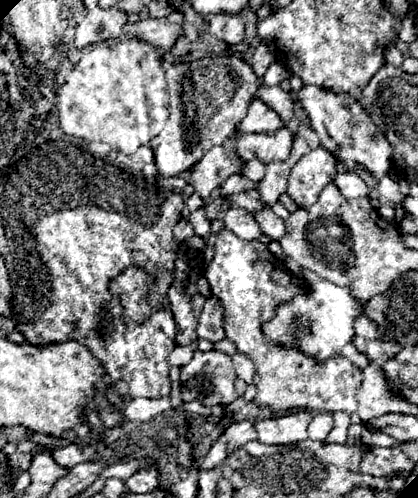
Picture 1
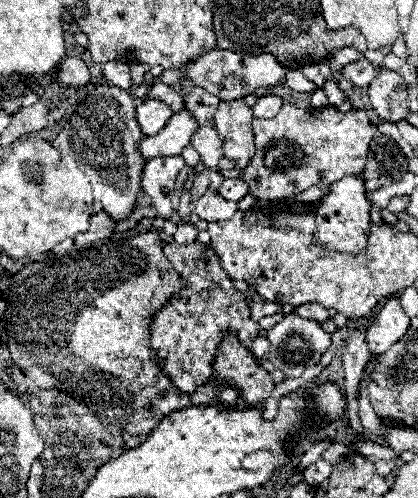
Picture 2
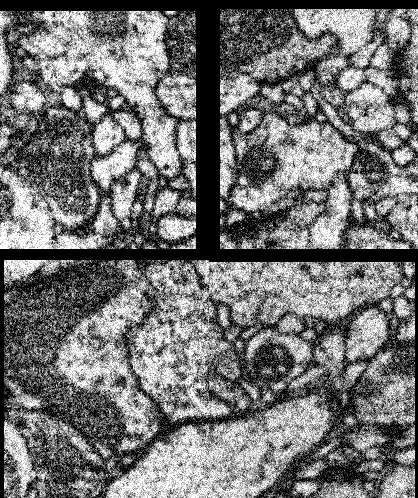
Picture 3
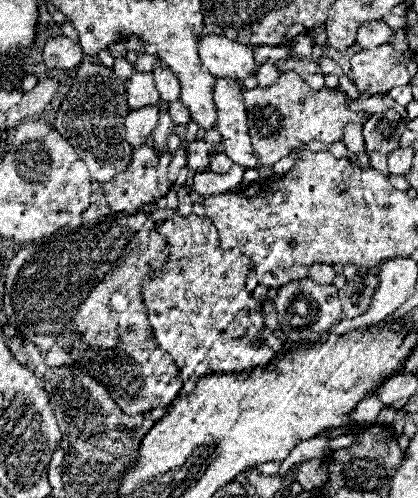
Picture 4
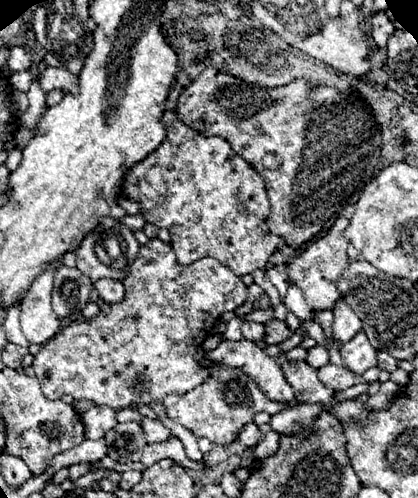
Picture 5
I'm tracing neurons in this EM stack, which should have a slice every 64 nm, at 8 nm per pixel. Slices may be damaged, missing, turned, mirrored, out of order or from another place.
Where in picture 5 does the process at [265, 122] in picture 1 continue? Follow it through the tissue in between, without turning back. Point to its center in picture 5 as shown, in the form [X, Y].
[358, 355]

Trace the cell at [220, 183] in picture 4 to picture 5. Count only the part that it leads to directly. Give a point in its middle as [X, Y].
[233, 332]

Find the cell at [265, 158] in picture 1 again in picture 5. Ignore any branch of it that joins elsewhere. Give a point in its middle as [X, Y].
[346, 325]

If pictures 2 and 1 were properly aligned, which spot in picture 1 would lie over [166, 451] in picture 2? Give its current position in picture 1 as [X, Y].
[40, 367]

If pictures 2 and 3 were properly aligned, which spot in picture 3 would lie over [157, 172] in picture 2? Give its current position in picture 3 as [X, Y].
[117, 194]

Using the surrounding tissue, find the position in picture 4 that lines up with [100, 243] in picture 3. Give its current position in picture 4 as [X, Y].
[138, 201]

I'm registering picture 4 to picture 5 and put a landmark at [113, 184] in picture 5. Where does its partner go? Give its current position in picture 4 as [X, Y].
[267, 359]

